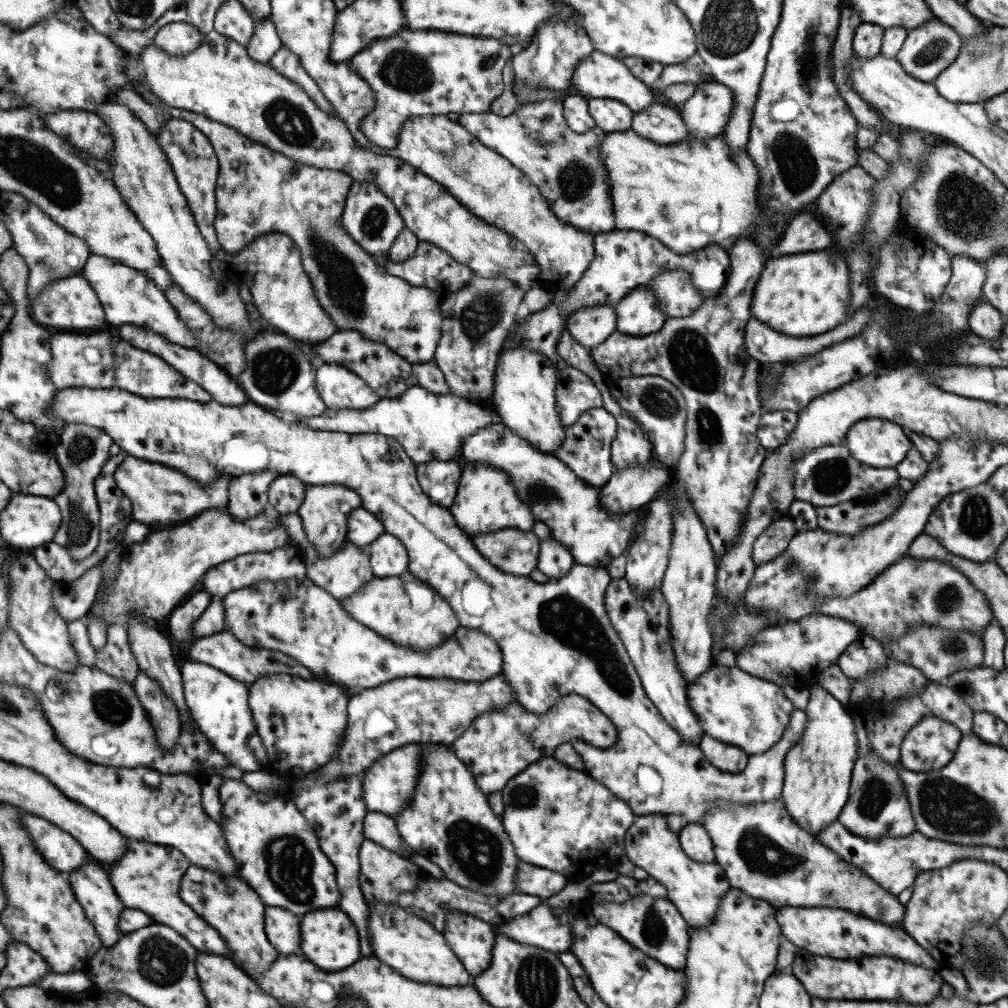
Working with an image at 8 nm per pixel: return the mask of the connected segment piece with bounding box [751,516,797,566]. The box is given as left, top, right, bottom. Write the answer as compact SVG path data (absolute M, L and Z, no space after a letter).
M787 516L774 520L752 544L751 558L755 566L781 554L796 533L794 524Z

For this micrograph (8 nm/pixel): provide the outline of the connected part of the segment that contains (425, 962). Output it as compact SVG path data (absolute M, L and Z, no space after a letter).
M369 905L367 908L367 930L371 934L371 946L375 957L390 966L399 975L413 982L443 987L461 987L471 983L471 978L461 961L453 954L444 936L427 921L413 915L413 911L399 905Z

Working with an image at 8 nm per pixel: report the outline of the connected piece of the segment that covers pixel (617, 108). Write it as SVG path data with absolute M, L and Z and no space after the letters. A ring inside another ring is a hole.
M588 98L588 111L597 126L612 133L630 128L632 110L622 102L611 98Z

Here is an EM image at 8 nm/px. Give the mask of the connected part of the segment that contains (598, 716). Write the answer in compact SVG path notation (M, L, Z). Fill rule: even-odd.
M576 694L559 697L543 714L531 714L521 705L508 704L505 708L496 708L480 714L465 729L465 732L449 744L455 756L468 768L472 774L477 788L483 794L500 791L505 783L521 772L528 764L539 760L541 757L551 757L553 749L564 742L582 741L595 748L609 748L617 740L617 731L613 723L586 698Z

